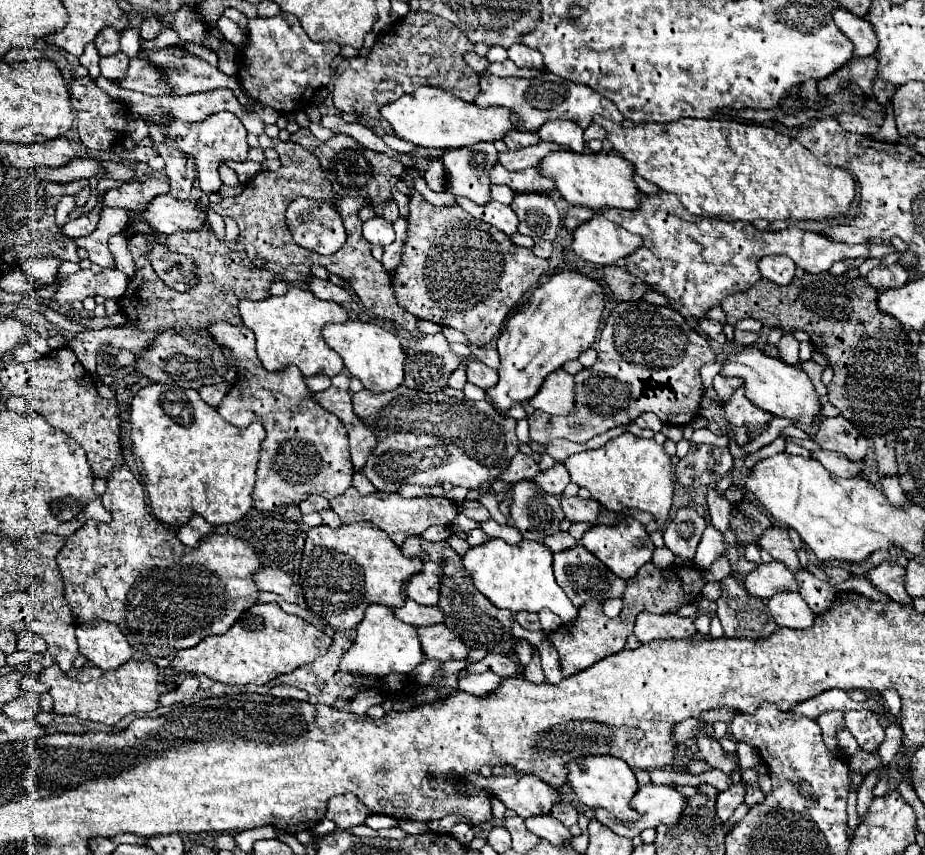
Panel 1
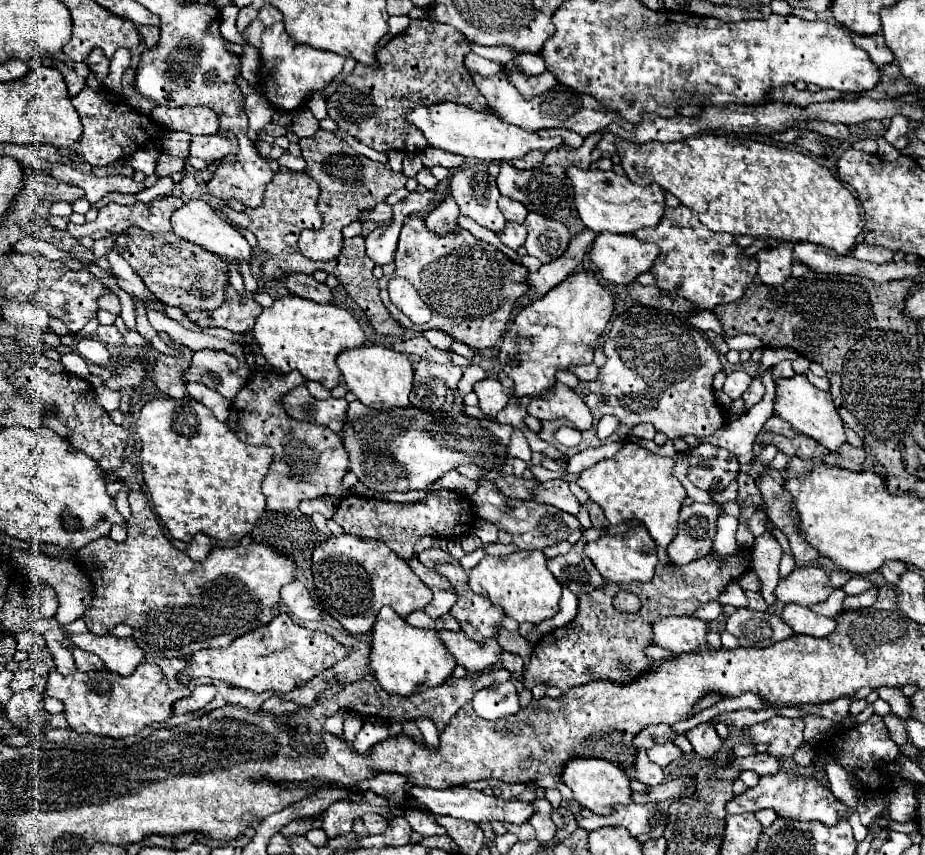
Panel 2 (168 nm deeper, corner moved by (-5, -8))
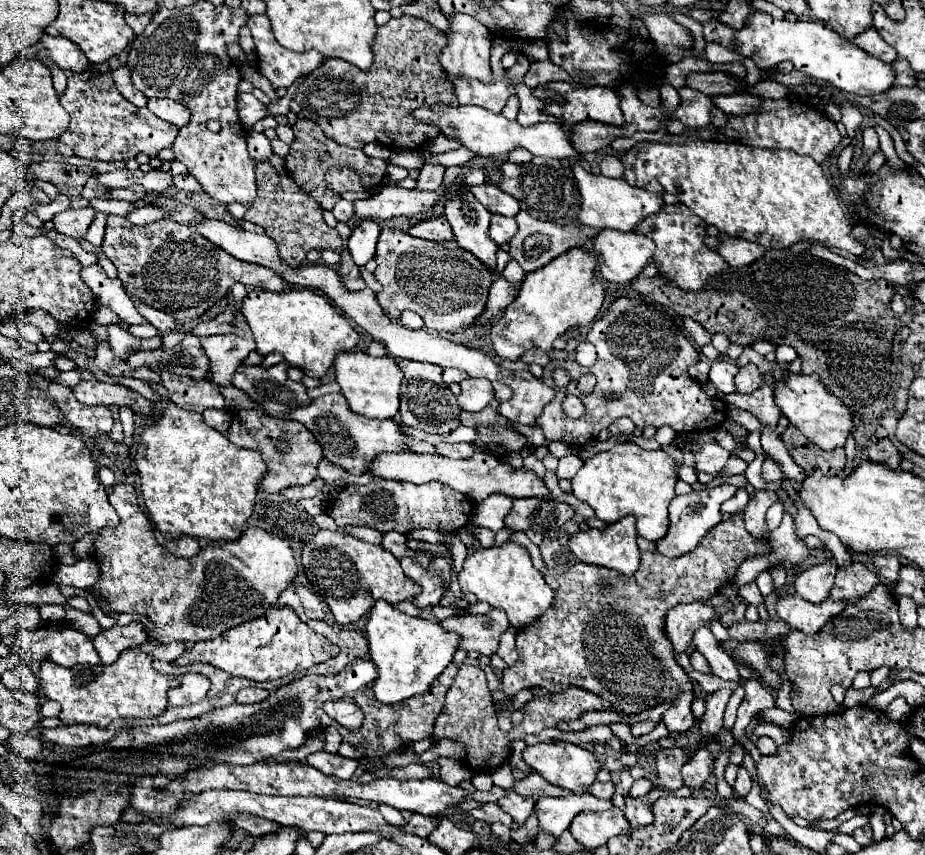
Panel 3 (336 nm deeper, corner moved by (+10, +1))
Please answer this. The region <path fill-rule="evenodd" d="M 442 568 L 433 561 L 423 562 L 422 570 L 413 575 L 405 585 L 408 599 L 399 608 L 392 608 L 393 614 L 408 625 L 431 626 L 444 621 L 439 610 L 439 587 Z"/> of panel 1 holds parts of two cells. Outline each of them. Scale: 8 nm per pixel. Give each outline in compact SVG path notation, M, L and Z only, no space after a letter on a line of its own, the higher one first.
M433 561L423 562L422 570L413 575L405 585L407 597L423 606L437 606L442 568Z
M406 599L405 604L399 608L392 608L393 614L408 625L431 626L444 621L443 613L436 606L423 606L413 599Z

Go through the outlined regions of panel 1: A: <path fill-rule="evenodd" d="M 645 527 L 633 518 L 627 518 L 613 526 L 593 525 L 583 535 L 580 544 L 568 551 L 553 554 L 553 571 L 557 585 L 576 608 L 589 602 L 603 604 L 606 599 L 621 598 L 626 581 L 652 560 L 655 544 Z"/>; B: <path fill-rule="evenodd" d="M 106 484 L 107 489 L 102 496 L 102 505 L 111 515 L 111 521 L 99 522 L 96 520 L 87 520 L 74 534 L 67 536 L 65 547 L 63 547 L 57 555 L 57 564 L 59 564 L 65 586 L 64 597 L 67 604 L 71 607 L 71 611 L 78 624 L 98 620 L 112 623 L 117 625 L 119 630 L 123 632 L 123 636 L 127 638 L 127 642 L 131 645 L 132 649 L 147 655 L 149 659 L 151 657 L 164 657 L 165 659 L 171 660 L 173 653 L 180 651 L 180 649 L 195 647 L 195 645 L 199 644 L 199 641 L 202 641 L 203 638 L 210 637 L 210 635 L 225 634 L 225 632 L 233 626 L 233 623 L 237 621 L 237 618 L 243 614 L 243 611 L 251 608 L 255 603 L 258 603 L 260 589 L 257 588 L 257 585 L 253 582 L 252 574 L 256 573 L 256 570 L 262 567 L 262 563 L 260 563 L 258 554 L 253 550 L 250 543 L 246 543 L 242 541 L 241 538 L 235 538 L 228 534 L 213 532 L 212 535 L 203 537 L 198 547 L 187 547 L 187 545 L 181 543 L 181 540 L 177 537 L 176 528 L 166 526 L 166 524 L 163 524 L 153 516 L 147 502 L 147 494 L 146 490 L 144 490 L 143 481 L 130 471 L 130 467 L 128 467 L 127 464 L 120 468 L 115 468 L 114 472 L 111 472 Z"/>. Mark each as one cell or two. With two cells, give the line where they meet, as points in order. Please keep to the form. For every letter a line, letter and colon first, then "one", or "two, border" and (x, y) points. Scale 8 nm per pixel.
A: two, border (580, 544), (603, 563), (625, 581)
B: one

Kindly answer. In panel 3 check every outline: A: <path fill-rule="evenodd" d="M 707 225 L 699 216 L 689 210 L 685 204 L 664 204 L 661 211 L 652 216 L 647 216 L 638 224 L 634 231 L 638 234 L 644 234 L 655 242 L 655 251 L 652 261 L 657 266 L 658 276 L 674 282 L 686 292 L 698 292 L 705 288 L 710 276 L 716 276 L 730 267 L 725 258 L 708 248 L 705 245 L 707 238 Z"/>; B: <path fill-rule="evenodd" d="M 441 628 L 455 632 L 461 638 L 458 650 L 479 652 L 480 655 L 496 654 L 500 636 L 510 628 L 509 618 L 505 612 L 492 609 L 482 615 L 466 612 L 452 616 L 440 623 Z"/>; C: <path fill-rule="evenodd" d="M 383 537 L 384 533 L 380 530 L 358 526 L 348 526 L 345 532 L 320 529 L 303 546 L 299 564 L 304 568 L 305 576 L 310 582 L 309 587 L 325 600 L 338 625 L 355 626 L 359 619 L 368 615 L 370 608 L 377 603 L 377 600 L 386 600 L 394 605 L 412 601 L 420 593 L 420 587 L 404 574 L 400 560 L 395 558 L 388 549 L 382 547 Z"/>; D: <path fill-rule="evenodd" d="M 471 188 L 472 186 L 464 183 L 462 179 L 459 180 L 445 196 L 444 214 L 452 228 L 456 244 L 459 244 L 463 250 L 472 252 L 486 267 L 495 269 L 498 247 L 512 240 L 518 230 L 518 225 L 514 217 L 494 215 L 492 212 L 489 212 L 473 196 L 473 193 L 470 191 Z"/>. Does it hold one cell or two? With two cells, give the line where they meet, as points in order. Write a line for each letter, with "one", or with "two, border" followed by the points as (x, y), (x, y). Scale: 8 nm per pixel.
A: one
B: one
C: two, border (345, 532), (363, 540), (381, 545)
D: two, border (494, 215), (489, 220), (488, 233), (498, 246)

